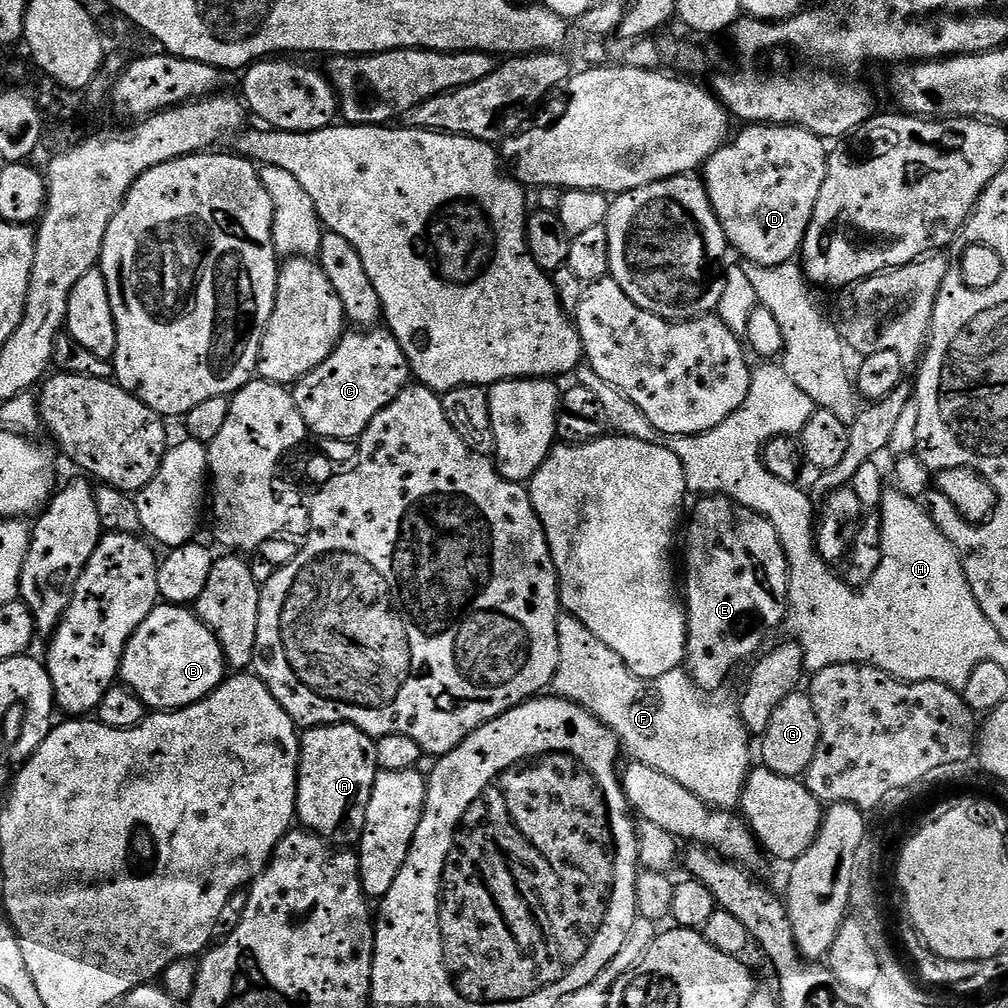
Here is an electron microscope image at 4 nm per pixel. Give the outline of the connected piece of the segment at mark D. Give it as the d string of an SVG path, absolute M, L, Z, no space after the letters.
M750 124L741 129L704 163L704 188L732 252L758 266L782 266L801 255L822 182L826 182L829 149L821 137L805 128Z

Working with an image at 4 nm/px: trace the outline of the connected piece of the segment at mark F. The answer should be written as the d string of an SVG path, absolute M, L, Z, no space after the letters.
M562 614L558 618L558 670L554 674L550 685L551 691L559 696L562 700L569 700L578 706L582 706L586 711L594 713L608 729L619 738L621 745L632 755L631 759L638 764L645 764L654 770L662 770L662 774L666 774L666 778L674 778L674 782L678 782L678 786L686 786L686 790L690 790L690 794L694 794L698 798L702 798L702 802L711 804L714 808L723 808L725 810L739 809L740 799L742 798L742 790L744 783L748 780L748 773L753 767L754 748L750 743L750 737L746 726L740 717L739 707L735 703L732 704L728 700L716 700L720 698L709 698L700 688L692 677L688 675L683 667L676 668L667 678L662 680L639 680L636 675L628 669L626 662L622 658L618 658L618 654L614 654L614 650L610 650L610 646L606 646L606 642L602 642L602 638L594 638L594 634L590 634L590 630L586 630L586 626L582 626L582 622L578 622L578 618Z

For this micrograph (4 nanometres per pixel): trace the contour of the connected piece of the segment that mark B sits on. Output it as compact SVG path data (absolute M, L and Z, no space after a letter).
M157 603L155 610L128 640L120 663L119 679L133 688L148 710L175 710L205 700L226 679L226 665L218 638L200 621L195 611L179 604Z

